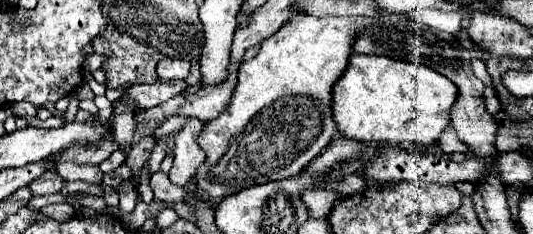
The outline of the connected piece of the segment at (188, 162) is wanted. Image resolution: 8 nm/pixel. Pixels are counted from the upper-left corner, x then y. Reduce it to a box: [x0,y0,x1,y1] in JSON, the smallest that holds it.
[170,117,204,187]

